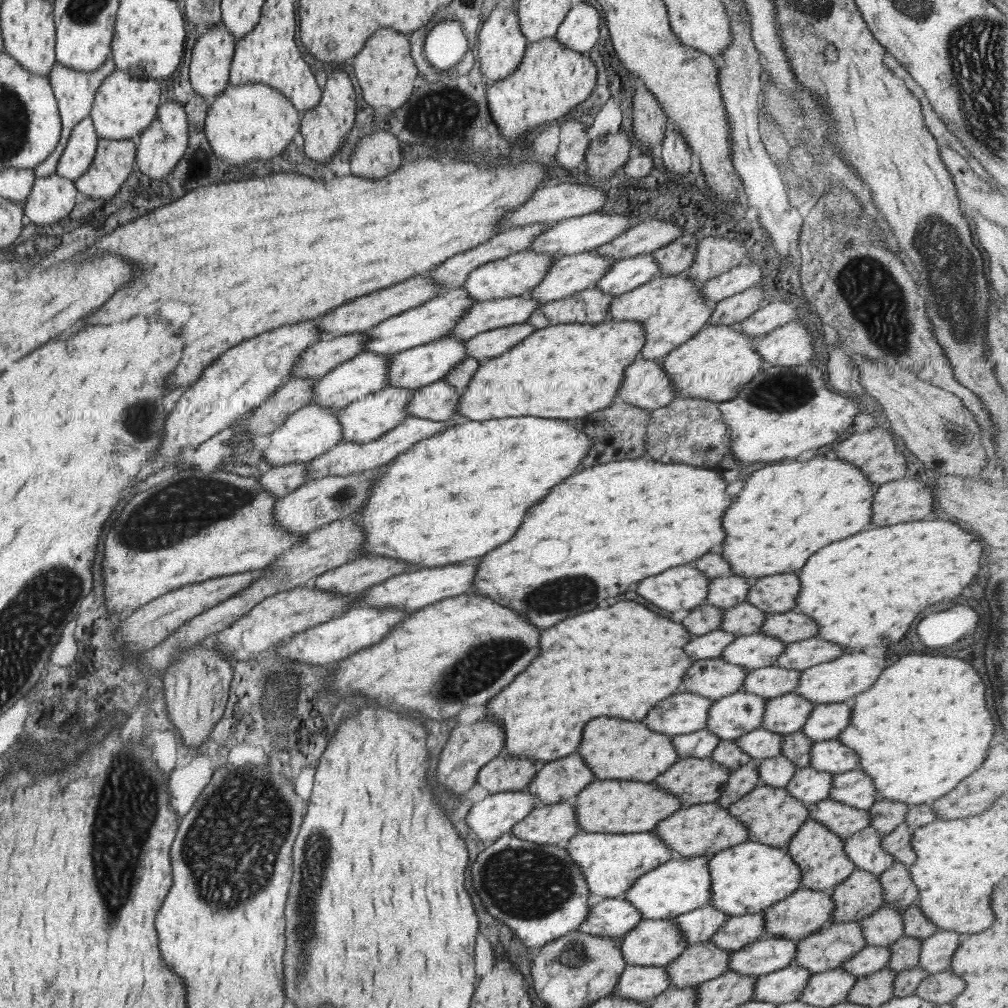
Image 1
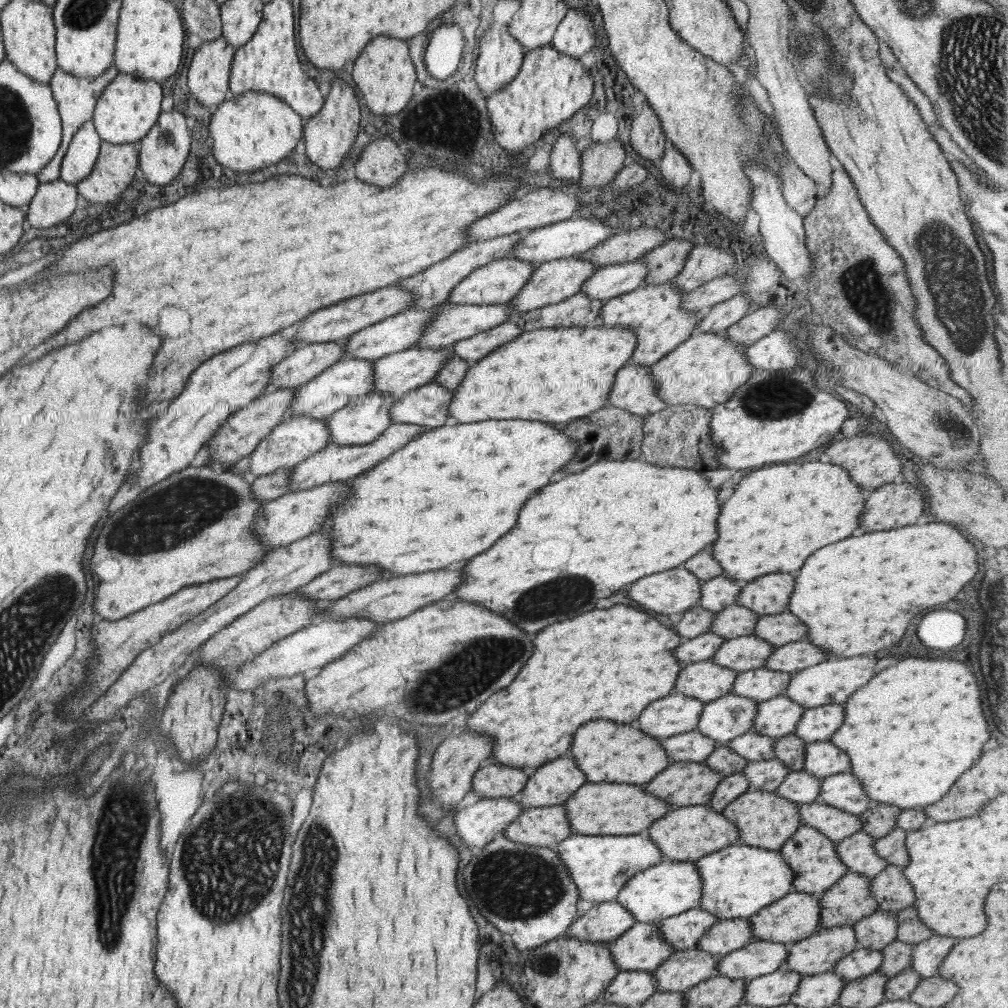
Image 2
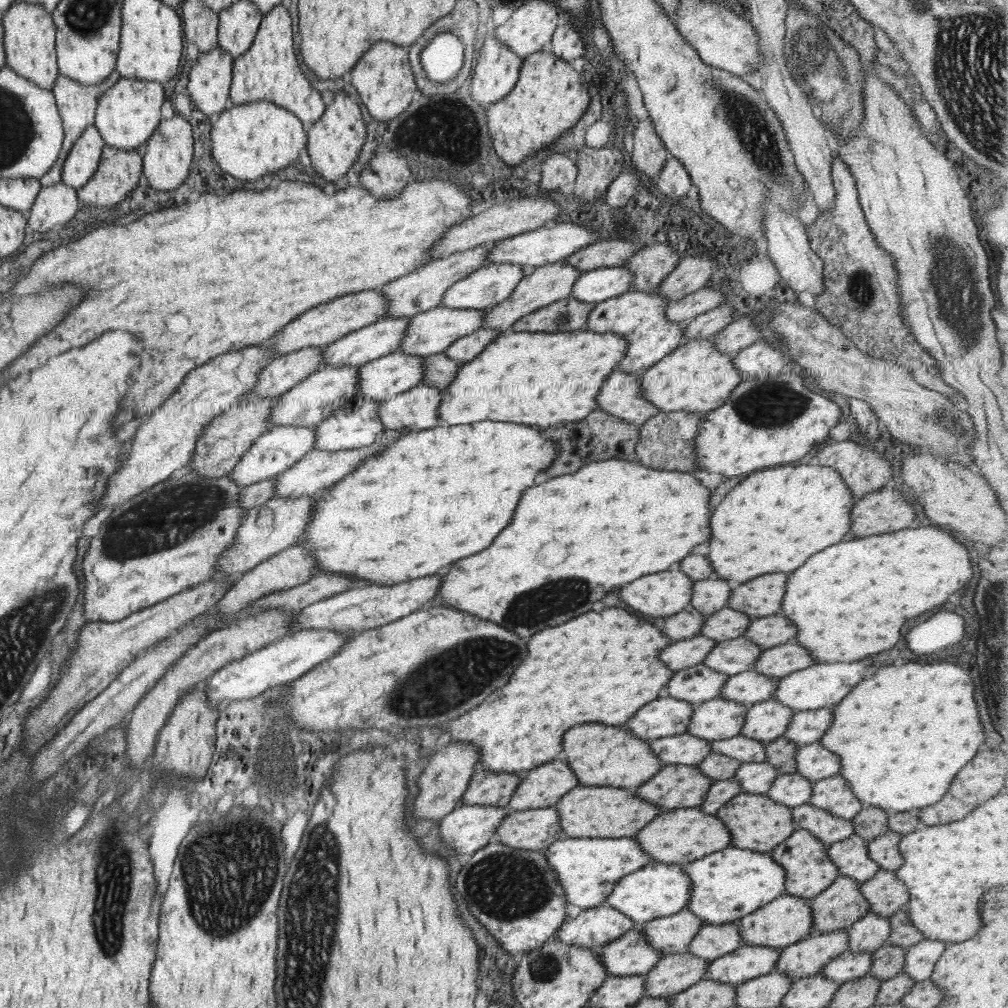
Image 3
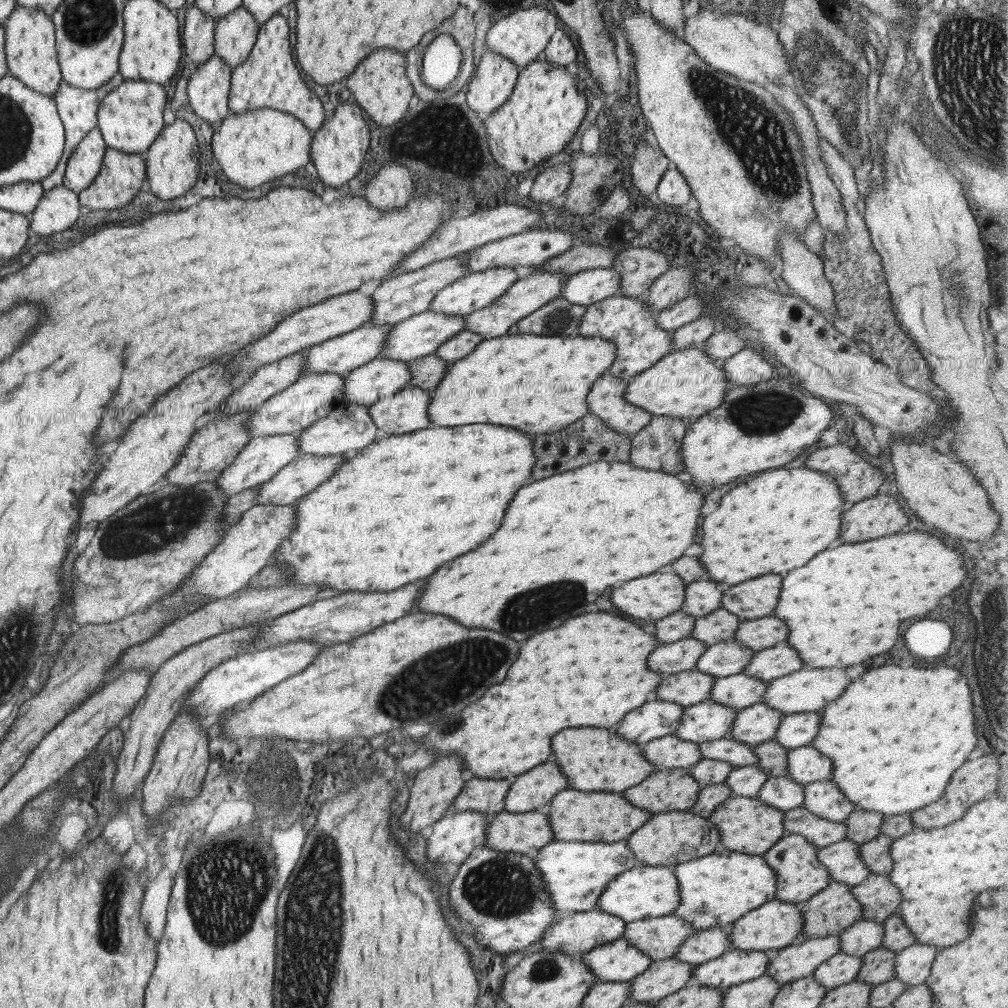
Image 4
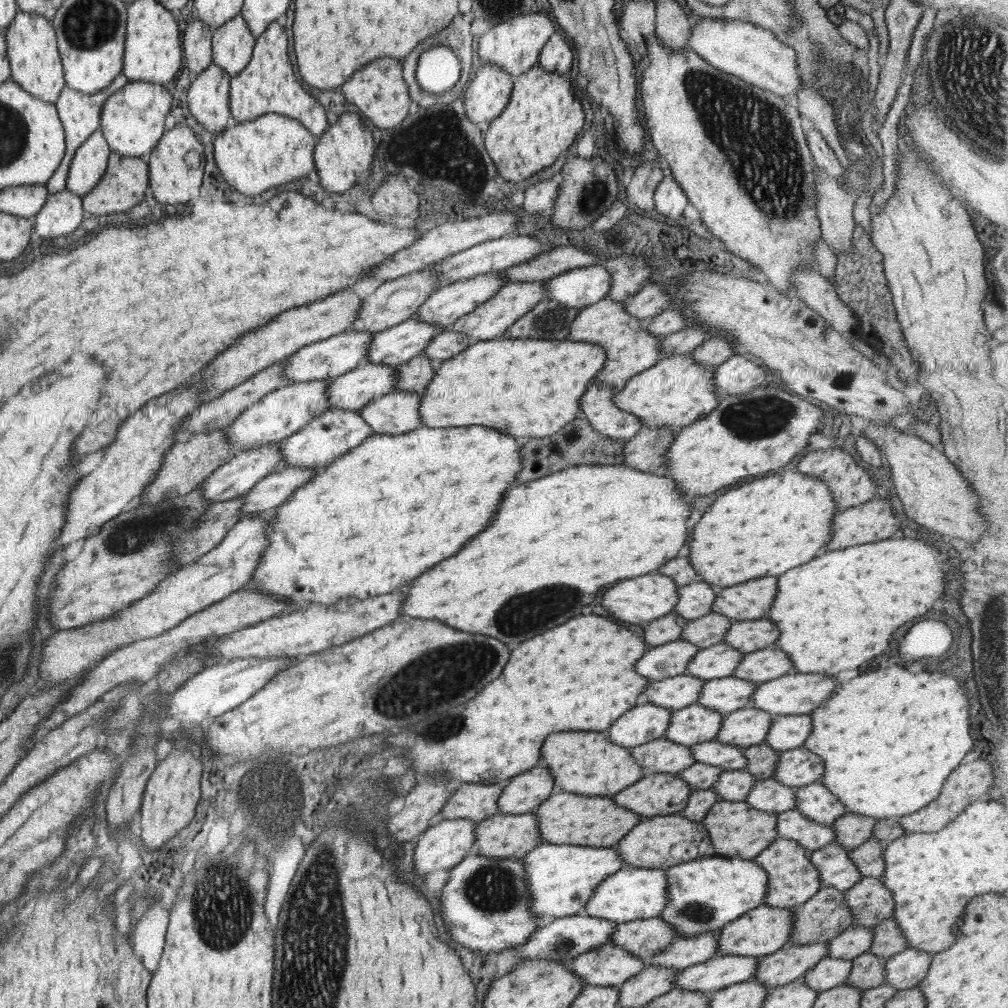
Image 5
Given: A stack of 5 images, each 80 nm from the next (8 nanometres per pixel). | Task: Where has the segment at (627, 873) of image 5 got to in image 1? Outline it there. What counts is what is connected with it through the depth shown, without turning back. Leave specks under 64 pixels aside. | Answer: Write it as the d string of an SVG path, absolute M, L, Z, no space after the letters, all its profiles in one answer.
M709 855L669 859L635 879L634 883L621 894L639 913L642 920L673 919L684 912L707 904L710 897L710 876L707 863Z

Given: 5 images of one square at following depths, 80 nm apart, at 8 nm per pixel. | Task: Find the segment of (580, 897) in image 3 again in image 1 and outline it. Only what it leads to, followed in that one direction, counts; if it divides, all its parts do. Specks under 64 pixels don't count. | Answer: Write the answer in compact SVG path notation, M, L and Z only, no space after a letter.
M652 831L633 834L577 832L563 847L580 867L589 894L606 899L620 897L639 876L675 856Z

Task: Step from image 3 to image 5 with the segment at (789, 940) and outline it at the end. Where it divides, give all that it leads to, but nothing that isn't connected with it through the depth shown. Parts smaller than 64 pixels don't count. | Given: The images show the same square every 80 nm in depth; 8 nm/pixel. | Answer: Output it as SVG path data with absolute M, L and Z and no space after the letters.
M761 904L748 910L740 918L725 924L717 932L717 955L764 957L778 952L788 945L788 936L791 934L792 928L792 910Z

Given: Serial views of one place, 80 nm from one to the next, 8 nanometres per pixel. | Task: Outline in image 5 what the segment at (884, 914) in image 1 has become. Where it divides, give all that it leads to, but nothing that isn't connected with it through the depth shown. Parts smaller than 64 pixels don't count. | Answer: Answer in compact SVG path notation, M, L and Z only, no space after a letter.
M851 925L827 944L827 957L851 961L871 948L873 929Z

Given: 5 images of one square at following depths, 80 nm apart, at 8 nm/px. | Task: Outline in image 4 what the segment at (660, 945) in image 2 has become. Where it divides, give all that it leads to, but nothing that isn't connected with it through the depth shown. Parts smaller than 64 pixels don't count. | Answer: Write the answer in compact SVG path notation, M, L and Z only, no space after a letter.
M624 937L583 953L580 959L600 982L629 982L652 961Z

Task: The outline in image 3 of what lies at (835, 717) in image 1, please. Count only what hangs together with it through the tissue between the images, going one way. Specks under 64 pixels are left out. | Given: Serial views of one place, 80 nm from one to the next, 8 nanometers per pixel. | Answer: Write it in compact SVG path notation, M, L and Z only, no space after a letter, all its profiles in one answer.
M832 705L816 710L795 711L782 736L797 747L818 742L831 726L831 719Z

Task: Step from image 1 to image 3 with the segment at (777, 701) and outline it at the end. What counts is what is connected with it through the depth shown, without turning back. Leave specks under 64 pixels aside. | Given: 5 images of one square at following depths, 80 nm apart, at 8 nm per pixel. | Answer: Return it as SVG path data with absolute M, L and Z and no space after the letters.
M773 698L758 702L748 707L738 734L768 743L782 736L792 713Z

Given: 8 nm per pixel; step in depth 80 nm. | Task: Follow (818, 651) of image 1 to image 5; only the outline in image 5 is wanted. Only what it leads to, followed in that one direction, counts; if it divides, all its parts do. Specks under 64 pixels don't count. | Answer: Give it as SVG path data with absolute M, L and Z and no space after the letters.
M770 647L744 653L730 676L756 684L779 678L791 670L787 655L776 647Z

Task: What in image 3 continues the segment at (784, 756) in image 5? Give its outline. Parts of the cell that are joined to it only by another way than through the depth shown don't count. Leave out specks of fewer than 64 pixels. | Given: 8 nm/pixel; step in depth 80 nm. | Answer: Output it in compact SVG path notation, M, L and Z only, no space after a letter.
M818 742L797 747L794 752L796 773L811 783L837 775L839 758Z

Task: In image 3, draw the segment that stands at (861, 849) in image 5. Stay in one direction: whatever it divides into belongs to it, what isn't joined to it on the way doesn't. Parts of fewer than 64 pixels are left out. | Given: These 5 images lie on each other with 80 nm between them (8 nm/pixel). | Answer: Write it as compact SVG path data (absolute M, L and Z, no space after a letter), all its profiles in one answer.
M887 830L866 843L867 856L878 864L879 869L894 871L903 864L898 851L901 836L898 832Z

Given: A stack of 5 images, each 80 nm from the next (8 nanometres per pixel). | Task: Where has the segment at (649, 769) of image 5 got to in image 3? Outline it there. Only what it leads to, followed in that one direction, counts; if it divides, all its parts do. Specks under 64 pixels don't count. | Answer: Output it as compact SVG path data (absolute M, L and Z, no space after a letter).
M681 733L648 741L648 747L662 766L679 764L696 766L710 753L707 740Z

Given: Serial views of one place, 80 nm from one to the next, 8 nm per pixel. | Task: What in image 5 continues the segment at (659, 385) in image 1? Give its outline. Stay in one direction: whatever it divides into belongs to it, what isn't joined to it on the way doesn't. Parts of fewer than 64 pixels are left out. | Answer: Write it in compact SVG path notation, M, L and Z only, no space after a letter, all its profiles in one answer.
M591 382L578 400L580 416L585 417L589 426L599 435L609 437L611 441L629 441L641 428L640 420L628 412L619 410L613 404L613 393L614 389L610 386L602 384L602 382Z

